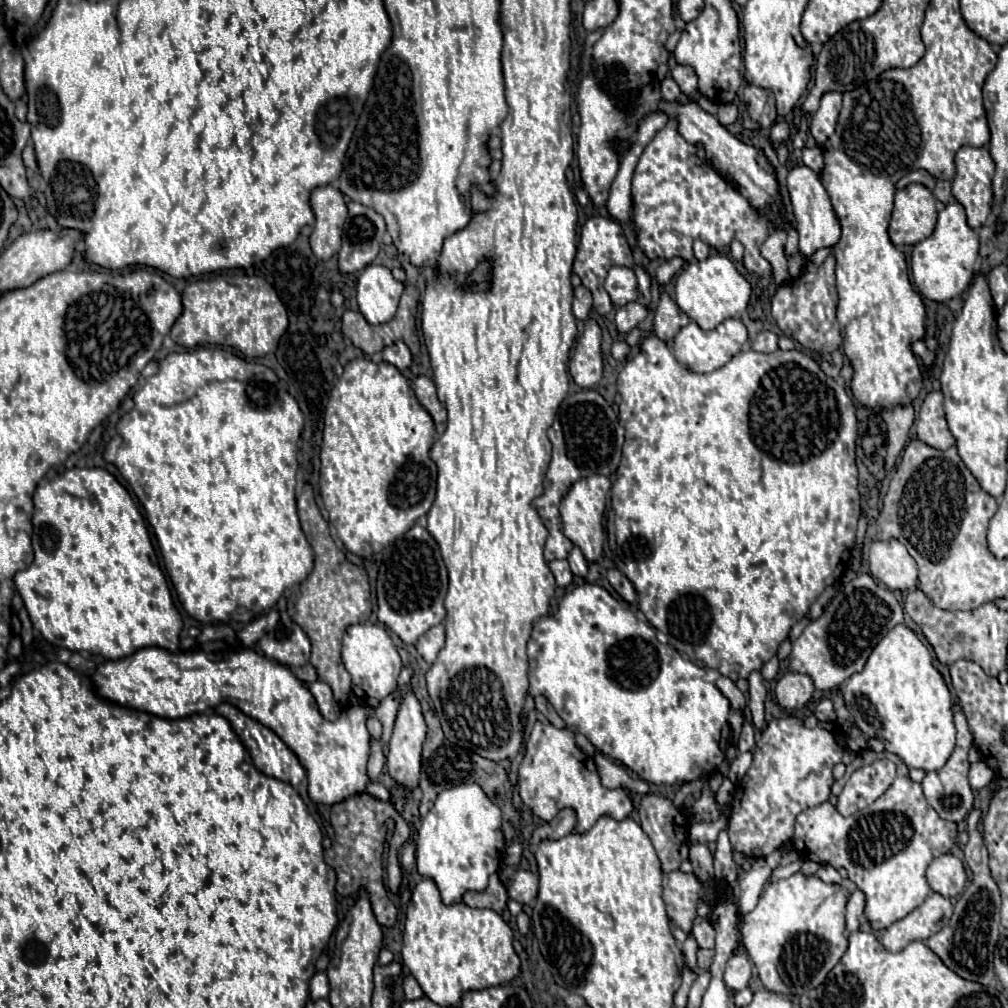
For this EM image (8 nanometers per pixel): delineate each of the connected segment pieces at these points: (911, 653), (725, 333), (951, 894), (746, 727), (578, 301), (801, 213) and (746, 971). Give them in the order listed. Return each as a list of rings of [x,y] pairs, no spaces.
[[[899,624],[873,648],[863,672],[843,684],[845,706],[865,736],[879,738],[909,768],[939,770],[955,748],[951,692],[933,664],[929,648],[917,634]]]
[[[729,318],[729,320],[721,322],[715,330],[709,330],[709,332],[701,330],[695,322],[689,322],[675,336],[673,352],[675,352],[675,358],[681,364],[685,364],[689,370],[693,370],[693,372],[713,372],[713,370],[725,366],[743,348],[745,342],[747,342],[747,328],[737,318]]]
[[[945,854],[935,858],[929,864],[927,870],[927,882],[929,886],[939,892],[945,898],[955,898],[957,894],[963,892],[963,886],[967,882],[967,874],[965,874],[965,866],[963,862],[953,856],[953,854]]]
[[[745,722],[743,724],[743,732],[741,732],[741,740],[739,740],[739,750],[741,752],[749,752],[749,750],[755,748],[755,738],[753,736],[755,736],[753,726],[749,722]]]
[[[583,286],[575,288],[575,300],[573,300],[573,314],[579,320],[587,320],[591,312],[591,292]]]
[[[793,166],[787,176],[787,186],[791,194],[793,214],[797,220],[795,230],[799,232],[799,254],[809,258],[821,248],[833,248],[841,238],[841,224],[835,216],[835,210],[831,208],[831,198],[819,182],[819,174],[811,172],[811,168],[807,166]]]
[[[733,954],[725,968],[725,984],[731,990],[743,990],[751,978],[753,962],[745,954]]]

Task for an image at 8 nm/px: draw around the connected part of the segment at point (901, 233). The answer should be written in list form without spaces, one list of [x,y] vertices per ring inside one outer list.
[[[909,184],[895,194],[895,208],[889,238],[895,246],[911,246],[931,236],[937,222],[937,208],[931,190]]]

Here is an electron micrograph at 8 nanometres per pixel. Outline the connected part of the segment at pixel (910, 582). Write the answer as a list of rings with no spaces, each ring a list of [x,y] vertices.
[[[875,540],[869,548],[871,576],[881,580],[889,590],[915,590],[917,588],[917,562],[909,556],[907,548],[891,540]]]

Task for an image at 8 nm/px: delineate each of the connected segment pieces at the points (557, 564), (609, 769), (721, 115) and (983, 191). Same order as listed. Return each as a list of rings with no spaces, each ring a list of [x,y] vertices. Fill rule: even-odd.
[[[553,560],[553,562],[549,564],[549,568],[551,568],[551,572],[553,572],[555,580],[557,580],[557,586],[565,588],[565,586],[571,584],[571,580],[573,580],[573,572],[571,572],[567,560]]]
[[[601,752],[599,754],[595,754],[595,764],[597,764],[597,770],[599,770],[599,776],[601,776],[601,782],[607,786],[607,788],[625,788],[625,790],[631,790],[631,792],[635,792],[635,794],[641,794],[641,796],[645,796],[645,794],[649,794],[649,786],[647,786],[647,782],[643,782],[643,780],[633,780],[633,778],[629,778],[627,776],[627,772],[619,766],[619,764],[615,764],[615,762],[611,762],[609,758],[605,758]]]
[[[721,104],[719,106],[719,112],[717,112],[717,120],[723,124],[723,126],[729,126],[737,120],[737,106],[735,104]]]
[[[963,146],[955,154],[955,166],[953,196],[963,204],[967,224],[971,228],[981,228],[991,214],[991,178],[995,174],[995,162],[987,148]]]

